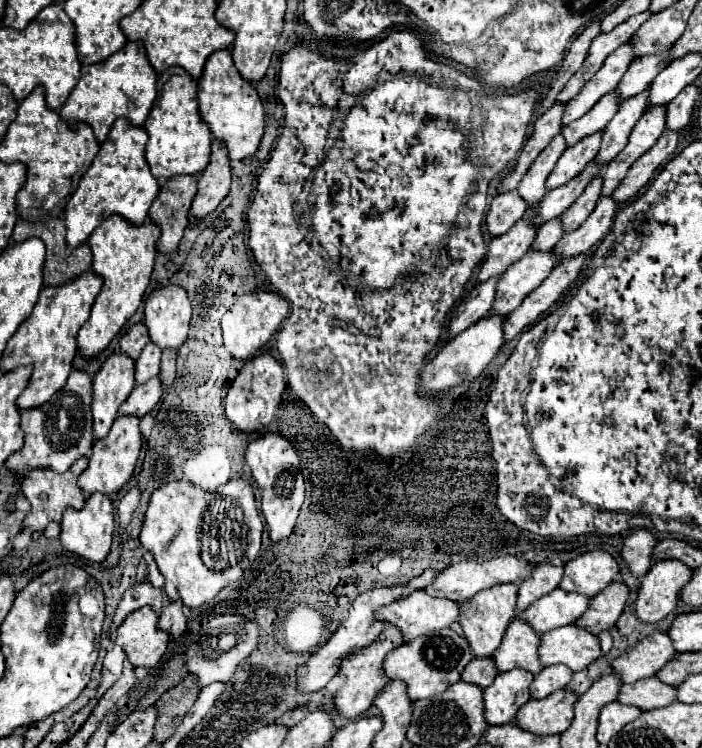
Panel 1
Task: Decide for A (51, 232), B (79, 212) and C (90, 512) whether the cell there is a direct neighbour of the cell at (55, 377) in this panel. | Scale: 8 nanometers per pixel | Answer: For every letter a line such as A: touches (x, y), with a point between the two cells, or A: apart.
A: touches (67, 281)
B: apart
C: apart

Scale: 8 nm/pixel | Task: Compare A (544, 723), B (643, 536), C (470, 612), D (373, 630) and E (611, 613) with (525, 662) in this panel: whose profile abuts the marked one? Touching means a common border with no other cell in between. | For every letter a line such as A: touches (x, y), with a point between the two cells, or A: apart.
A: apart
B: apart
C: touches (503, 635)
D: apart
E: apart

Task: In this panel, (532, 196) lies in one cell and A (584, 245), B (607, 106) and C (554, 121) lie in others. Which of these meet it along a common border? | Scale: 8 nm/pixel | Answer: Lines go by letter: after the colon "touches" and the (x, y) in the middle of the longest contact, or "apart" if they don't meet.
A: apart
B: touches (564, 138)
C: touches (535, 159)

